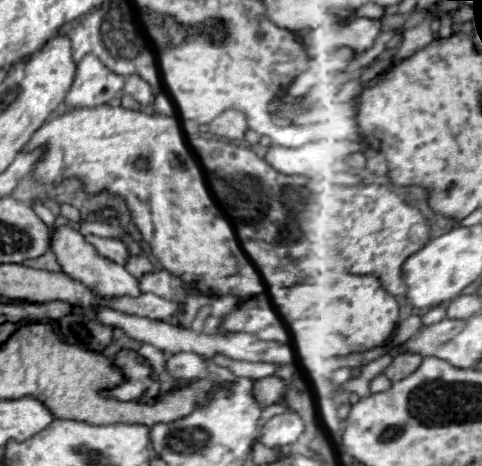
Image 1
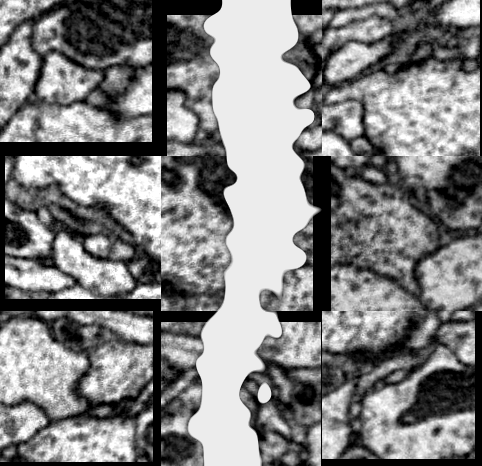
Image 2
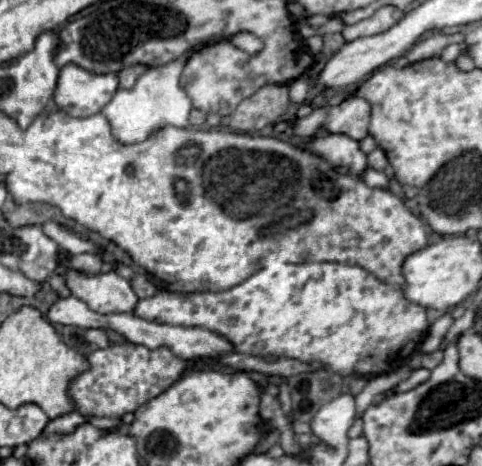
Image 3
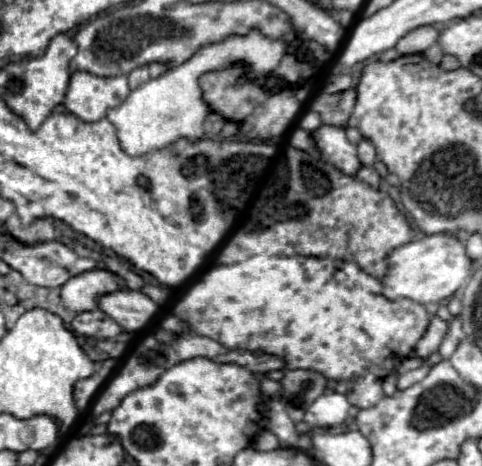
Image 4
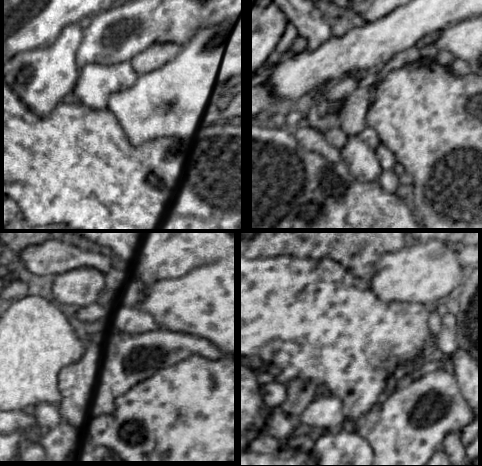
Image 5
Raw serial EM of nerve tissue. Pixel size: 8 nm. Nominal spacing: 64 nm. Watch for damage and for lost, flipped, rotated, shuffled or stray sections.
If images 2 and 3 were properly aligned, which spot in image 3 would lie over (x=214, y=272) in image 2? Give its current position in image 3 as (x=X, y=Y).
(x=223, y=273)

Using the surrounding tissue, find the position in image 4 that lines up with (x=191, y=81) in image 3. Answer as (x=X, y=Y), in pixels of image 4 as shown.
(x=202, y=88)

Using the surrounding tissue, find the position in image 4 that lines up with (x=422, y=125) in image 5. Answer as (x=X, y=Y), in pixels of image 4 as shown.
(x=407, y=125)

